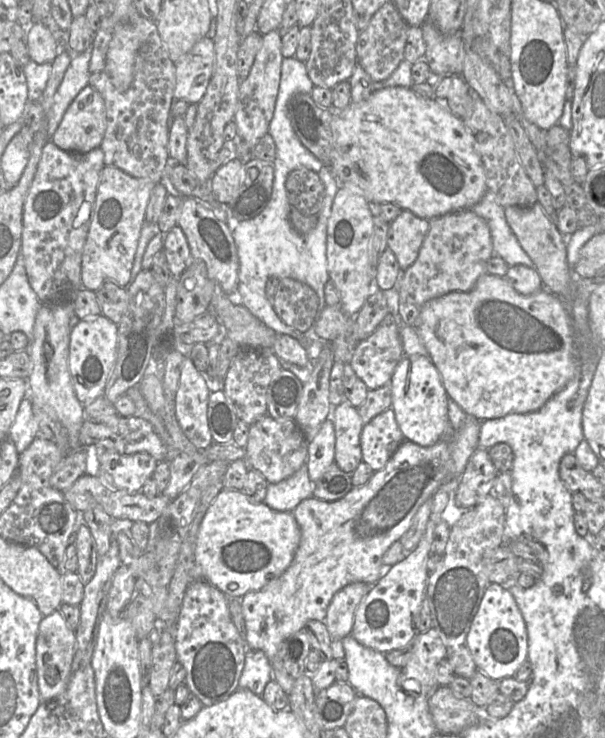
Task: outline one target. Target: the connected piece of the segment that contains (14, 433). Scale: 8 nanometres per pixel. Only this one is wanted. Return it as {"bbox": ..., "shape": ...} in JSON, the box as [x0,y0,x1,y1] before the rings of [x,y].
{"bbox":[8,397,38,453],"shape":[[[29,397],[22,399],[15,420],[11,425],[8,438],[15,444],[18,453],[26,450],[38,436],[38,422],[33,414]]]}

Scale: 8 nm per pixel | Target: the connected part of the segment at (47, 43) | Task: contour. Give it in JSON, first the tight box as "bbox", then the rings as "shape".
{"bbox":[25,22,59,64],"shape":[[[44,22],[27,27],[25,41],[30,59],[38,64],[52,63],[59,54],[59,43]]]}

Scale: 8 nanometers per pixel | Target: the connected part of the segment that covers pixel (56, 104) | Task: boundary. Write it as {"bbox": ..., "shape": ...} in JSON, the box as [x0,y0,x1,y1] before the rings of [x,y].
{"bbox":[47,47,92,138],"shape":[[[92,47],[80,54],[74,54],[53,99],[48,115],[47,134],[52,138],[65,112],[79,92],[89,85],[89,64]]]}

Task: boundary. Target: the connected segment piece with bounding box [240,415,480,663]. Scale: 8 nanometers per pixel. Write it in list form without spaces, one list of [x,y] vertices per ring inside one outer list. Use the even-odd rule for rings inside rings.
[[[466,415],[464,422],[462,424],[462,426],[456,430],[453,434],[453,437],[450,440],[440,440],[439,442],[437,442],[435,445],[430,446],[430,447],[421,447],[415,443],[413,443],[412,441],[408,441],[408,440],[404,440],[404,442],[397,448],[397,450],[394,452],[394,454],[392,455],[392,457],[388,460],[388,462],[386,463],[386,466],[379,470],[374,472],[374,474],[372,475],[372,477],[370,478],[370,480],[363,486],[361,487],[353,487],[344,497],[342,497],[339,500],[336,501],[324,501],[324,500],[320,500],[318,498],[315,497],[309,497],[306,498],[304,500],[302,500],[293,510],[293,515],[295,517],[295,520],[297,522],[297,524],[299,525],[299,528],[301,530],[301,539],[299,542],[299,545],[295,551],[293,560],[291,562],[291,564],[289,565],[289,567],[278,577],[274,578],[273,580],[271,580],[268,584],[266,584],[262,589],[257,590],[257,591],[249,591],[246,594],[244,594],[240,600],[241,600],[241,605],[242,605],[242,613],[243,613],[243,618],[244,618],[244,623],[245,623],[245,641],[247,644],[247,648],[248,649],[252,649],[252,650],[260,650],[262,651],[268,658],[268,660],[271,661],[273,660],[273,658],[275,657],[279,645],[281,644],[282,641],[284,641],[287,637],[289,637],[290,635],[300,631],[303,629],[303,627],[305,626],[305,624],[310,621],[310,620],[319,620],[319,621],[323,621],[326,617],[327,614],[327,608],[333,598],[333,596],[342,588],[344,588],[345,586],[351,584],[351,583],[355,583],[355,582],[362,582],[362,583],[366,583],[368,585],[374,585],[381,577],[382,577],[382,573],[384,571],[385,567],[391,567],[391,566],[384,566],[382,564],[382,556],[384,555],[384,553],[389,549],[389,547],[396,541],[399,541],[400,538],[407,532],[407,530],[409,529],[412,519],[414,518],[414,516],[416,515],[418,509],[421,507],[421,505],[428,499],[432,499],[433,495],[436,493],[436,491],[439,489],[439,487],[449,481],[452,480],[458,480],[460,482],[460,478],[466,468],[466,465],[471,457],[471,455],[474,453],[474,451],[479,447],[479,419],[470,416],[470,415]]]

